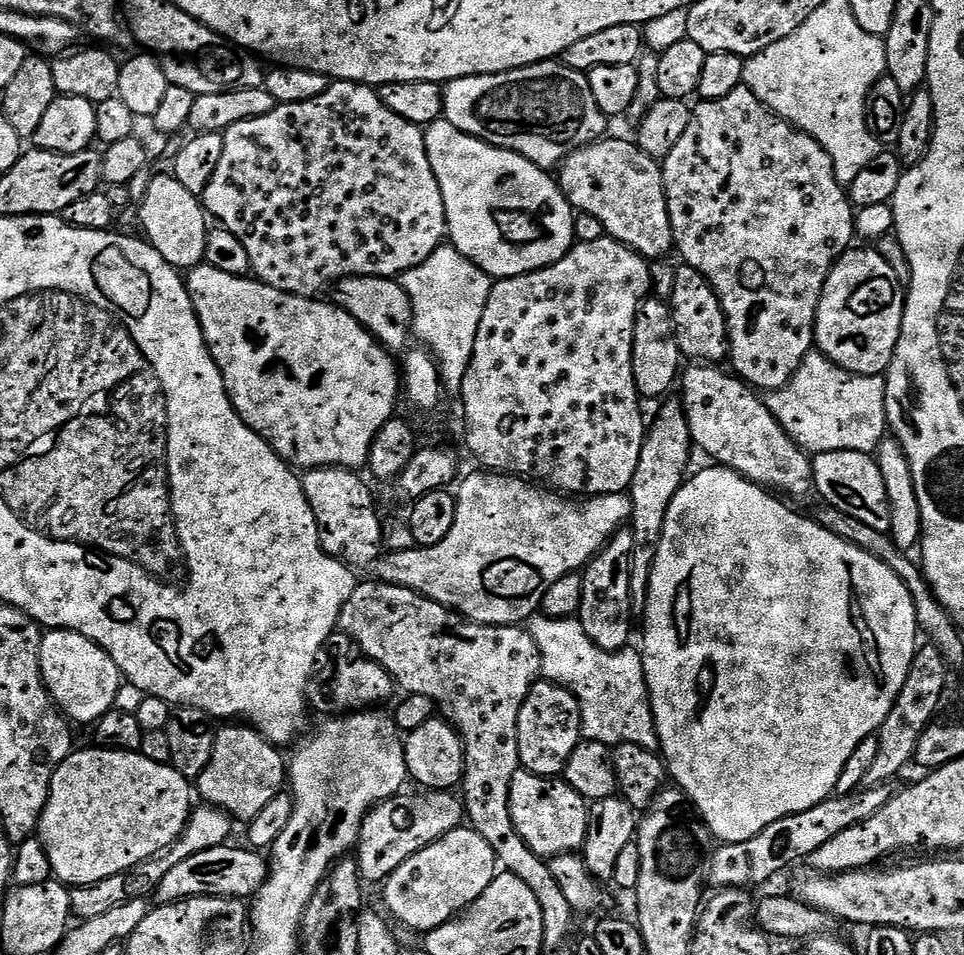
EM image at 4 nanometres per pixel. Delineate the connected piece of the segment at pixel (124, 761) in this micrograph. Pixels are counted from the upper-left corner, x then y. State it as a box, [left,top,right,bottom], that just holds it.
[38,747,194,886]

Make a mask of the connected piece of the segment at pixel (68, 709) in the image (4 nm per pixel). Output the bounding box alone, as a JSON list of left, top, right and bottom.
[40,628,122,725]

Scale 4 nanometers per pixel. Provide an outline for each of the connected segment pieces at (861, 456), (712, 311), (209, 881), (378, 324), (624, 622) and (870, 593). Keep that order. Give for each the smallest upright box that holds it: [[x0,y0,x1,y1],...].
[[812,452,892,533],[670,266,729,365],[154,842,269,905],[331,276,412,354],[578,527,636,652],[642,466,918,844]]

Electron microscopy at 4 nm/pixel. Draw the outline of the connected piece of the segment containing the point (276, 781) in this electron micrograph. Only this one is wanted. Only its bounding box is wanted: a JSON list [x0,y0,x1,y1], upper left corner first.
[198,726,286,821]

